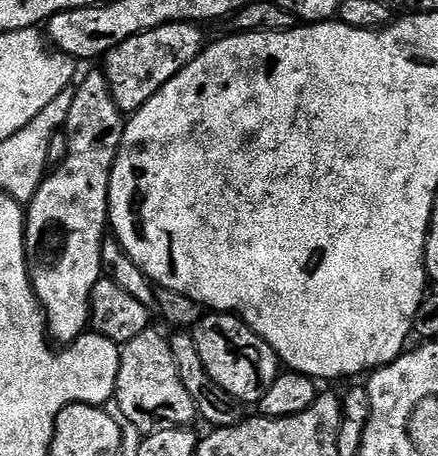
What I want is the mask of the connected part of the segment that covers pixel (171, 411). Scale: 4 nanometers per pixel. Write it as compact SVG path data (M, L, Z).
M149 327L141 331L137 339L129 339L129 343L120 348L113 401L123 412L122 420L137 426L140 431L196 424L193 395L185 391L185 383L181 383L181 375L177 375L177 363L173 363L173 351L166 332L158 333L155 327Z

